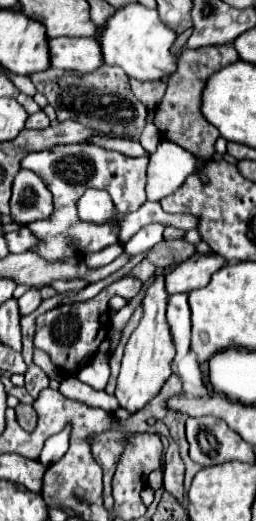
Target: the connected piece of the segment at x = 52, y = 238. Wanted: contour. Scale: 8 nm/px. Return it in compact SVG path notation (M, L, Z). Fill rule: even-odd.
M63 144L55 146L53 150L31 152L21 160L21 168L35 172L53 194L55 216L47 222L35 222L27 228L37 238L37 246L33 248L47 262L65 262L73 256L85 256L118 242L119 228L114 223L96 225L79 219L77 214L77 200L83 196L85 190L97 188L105 190L115 210L121 215L135 212L141 208L145 198L145 174L147 174L147 158L127 158L115 150L107 150L95 144Z

